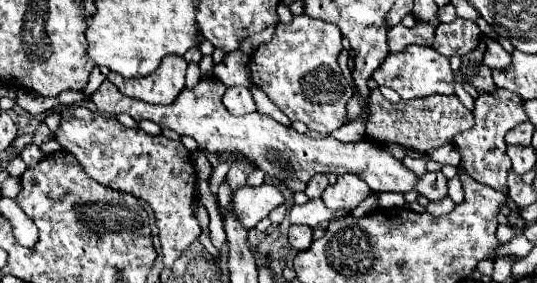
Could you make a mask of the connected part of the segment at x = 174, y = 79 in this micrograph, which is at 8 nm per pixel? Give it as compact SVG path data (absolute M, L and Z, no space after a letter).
M164 56L160 66L142 78L126 80L114 72L108 74L108 80L116 84L124 96L138 98L150 104L172 104L178 92L184 88L186 78L186 60L182 56Z

